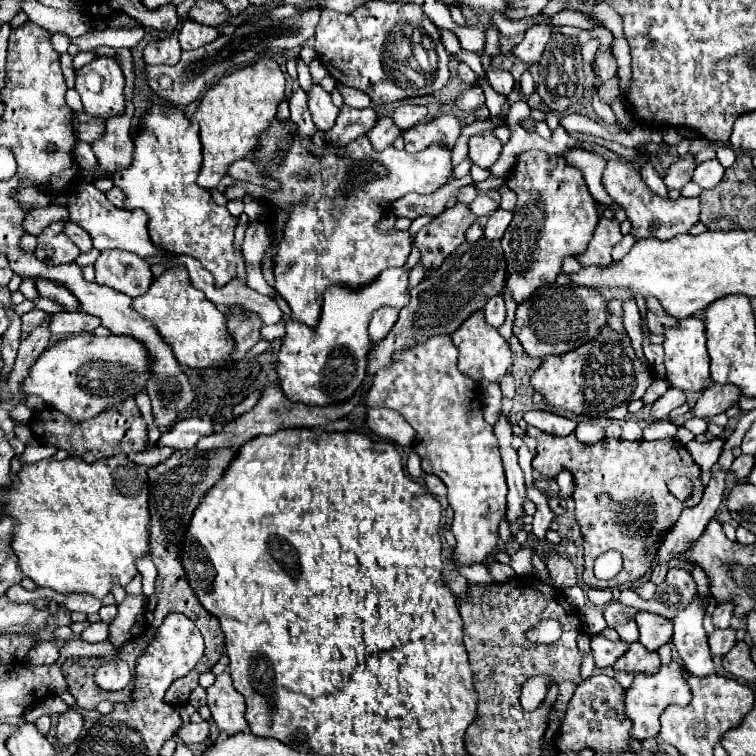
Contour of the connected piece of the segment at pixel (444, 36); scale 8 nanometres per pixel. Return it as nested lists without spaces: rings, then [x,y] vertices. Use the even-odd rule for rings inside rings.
[[[441,30],[441,42],[450,54],[456,54],[460,50],[460,40],[452,30]]]

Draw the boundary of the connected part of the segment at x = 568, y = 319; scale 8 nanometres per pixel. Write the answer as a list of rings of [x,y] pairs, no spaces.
[[[558,274],[552,284],[538,288],[530,300],[518,304],[514,336],[532,358],[546,358],[550,354],[560,356],[594,340],[604,326],[608,326],[608,302],[602,294],[596,288],[574,284],[568,274]]]

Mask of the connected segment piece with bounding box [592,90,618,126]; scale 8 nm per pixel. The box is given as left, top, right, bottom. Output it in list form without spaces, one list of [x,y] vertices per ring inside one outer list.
[[[594,90],[594,100],[592,100],[592,106],[594,106],[594,110],[596,110],[598,118],[600,118],[604,124],[608,124],[608,126],[616,126],[616,124],[618,124],[618,118],[616,118],[616,114],[612,112],[612,108],[610,108],[608,104],[600,102],[600,98],[598,98],[596,90]]]

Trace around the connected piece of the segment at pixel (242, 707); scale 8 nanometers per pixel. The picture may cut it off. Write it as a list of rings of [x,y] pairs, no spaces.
[[[228,672],[216,676],[216,682],[206,690],[208,692],[208,708],[220,732],[234,736],[238,732],[250,732],[246,722],[246,704],[242,694],[236,692],[232,678]]]

